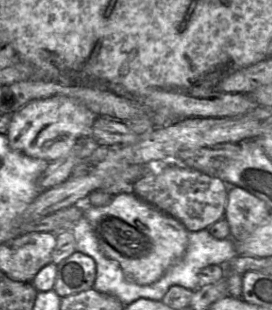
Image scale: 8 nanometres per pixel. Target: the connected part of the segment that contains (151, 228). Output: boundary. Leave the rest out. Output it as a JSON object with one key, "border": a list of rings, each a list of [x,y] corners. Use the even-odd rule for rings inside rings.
{"border":[[[132,191],[115,195],[104,206],[86,205],[84,217],[88,220],[103,253],[119,263],[126,279],[138,285],[149,285],[185,254],[189,231],[174,217],[138,198]]]}

